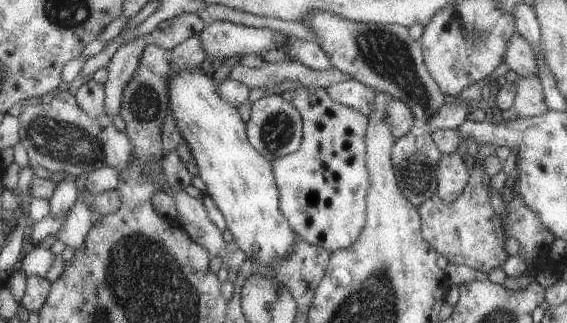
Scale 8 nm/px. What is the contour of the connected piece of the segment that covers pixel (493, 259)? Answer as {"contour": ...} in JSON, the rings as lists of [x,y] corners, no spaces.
{"contour":[[[480,145],[474,158],[472,169],[468,170],[467,181],[452,202],[444,202],[436,194],[428,197],[417,206],[422,220],[422,235],[428,244],[432,245],[447,262],[465,264],[474,270],[488,273],[506,260],[508,256],[502,249],[505,236],[500,220],[492,210],[488,201],[489,177],[482,168],[482,159],[495,154],[494,145]]]}

